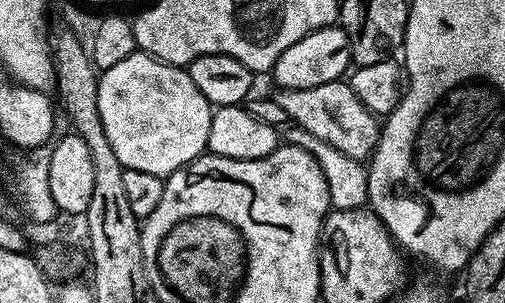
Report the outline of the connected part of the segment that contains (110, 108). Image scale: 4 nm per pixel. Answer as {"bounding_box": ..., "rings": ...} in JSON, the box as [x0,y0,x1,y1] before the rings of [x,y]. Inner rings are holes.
{"bounding_box":[97,50,213,178],"rings":[[[136,50],[133,54],[129,54],[129,58],[117,62],[117,66],[102,69],[97,86],[97,110],[101,114],[101,126],[105,126],[105,138],[109,138],[109,146],[113,146],[113,154],[117,154],[117,162],[121,162],[126,170],[145,170],[145,174],[166,178],[172,176],[178,168],[183,168],[186,164],[193,162],[198,156],[207,152],[209,122],[213,111],[212,104],[207,101],[205,94],[201,94],[201,90],[197,90],[197,85],[193,83],[193,78],[189,78],[186,67],[166,64],[164,60],[159,60],[156,56],[150,56],[148,52]]]}

